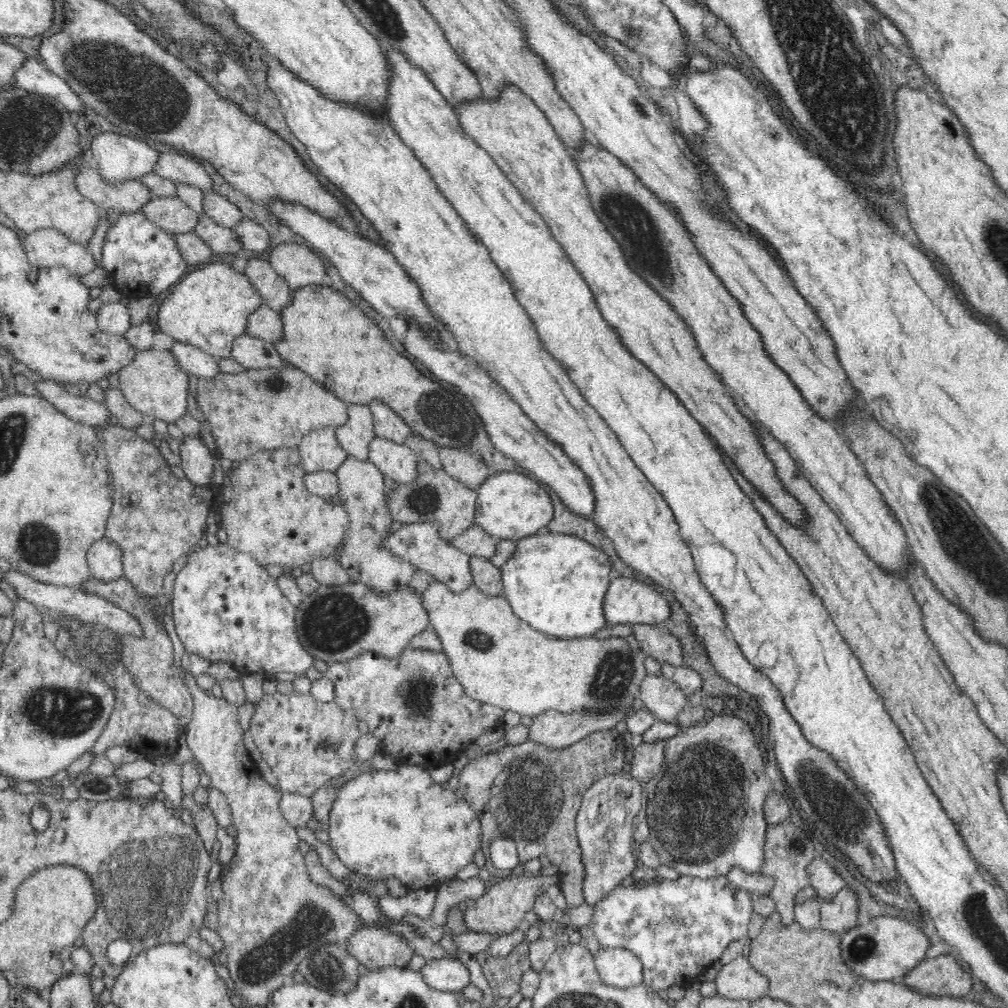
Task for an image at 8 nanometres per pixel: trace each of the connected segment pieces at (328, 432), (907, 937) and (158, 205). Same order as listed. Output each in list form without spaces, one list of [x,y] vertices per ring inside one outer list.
[[[332,427],[311,430],[297,444],[300,462],[306,473],[335,470],[346,460],[346,450],[339,445]]]
[[[888,915],[874,917],[864,926],[858,925],[841,934],[839,945],[844,964],[857,976],[864,976],[866,981],[872,983],[897,982],[933,953],[928,937],[918,924]]]
[[[153,196],[140,211],[150,222],[174,234],[192,233],[198,222],[198,213],[177,196]]]

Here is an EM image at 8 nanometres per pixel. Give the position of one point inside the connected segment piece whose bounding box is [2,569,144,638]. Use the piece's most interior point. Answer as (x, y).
(70, 601)

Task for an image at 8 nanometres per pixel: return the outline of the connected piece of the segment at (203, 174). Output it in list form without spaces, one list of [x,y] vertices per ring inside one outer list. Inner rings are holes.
[[[177,151],[175,154],[161,152],[153,166],[153,173],[174,184],[194,186],[202,191],[213,190],[213,180],[204,167],[181,151]]]

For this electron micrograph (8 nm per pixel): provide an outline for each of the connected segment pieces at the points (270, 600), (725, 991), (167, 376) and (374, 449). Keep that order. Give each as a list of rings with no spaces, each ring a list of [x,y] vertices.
[[[200,542],[188,550],[186,566],[174,579],[174,592],[170,597],[172,618],[176,634],[185,652],[198,654],[210,663],[227,662],[233,664],[238,672],[246,668],[246,673],[263,673],[272,676],[272,668],[282,664],[282,673],[295,673],[304,676],[313,667],[314,657],[302,648],[295,631],[296,608],[283,596],[276,585],[276,579],[269,576],[263,566],[250,554],[240,552],[229,542]]]
[[[743,955],[736,957],[728,964],[722,965],[713,981],[716,984],[718,995],[734,1001],[758,1001],[769,994],[769,980],[766,976],[754,970],[750,961]]]
[[[148,349],[137,351],[133,361],[122,367],[117,374],[119,388],[127,398],[130,406],[144,414],[152,414],[153,418],[166,423],[178,421],[188,415],[186,407],[188,377],[175,363],[169,350]]]
[[[382,437],[368,443],[368,460],[396,483],[415,482],[418,458],[410,447]]]

